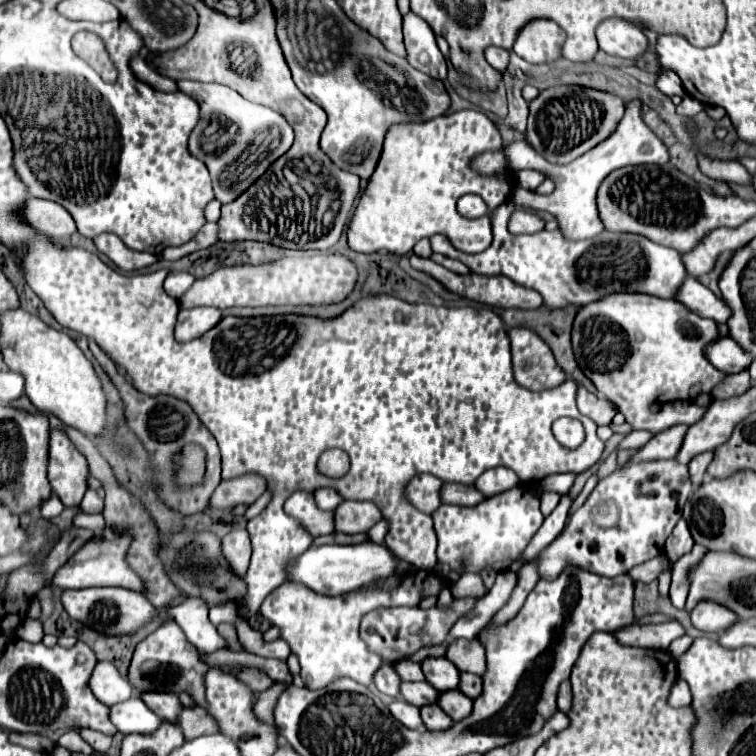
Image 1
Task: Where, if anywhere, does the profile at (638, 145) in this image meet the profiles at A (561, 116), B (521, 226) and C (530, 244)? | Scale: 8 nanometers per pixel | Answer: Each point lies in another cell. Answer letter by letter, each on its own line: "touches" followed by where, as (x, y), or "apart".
A: touches (582, 154)
B: touches (528, 207)
C: touches (578, 239)

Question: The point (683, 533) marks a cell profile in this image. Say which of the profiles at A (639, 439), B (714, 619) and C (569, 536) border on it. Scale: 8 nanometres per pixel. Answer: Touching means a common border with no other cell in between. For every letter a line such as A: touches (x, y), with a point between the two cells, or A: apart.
A: apart
B: apart
C: touches (670, 534)

